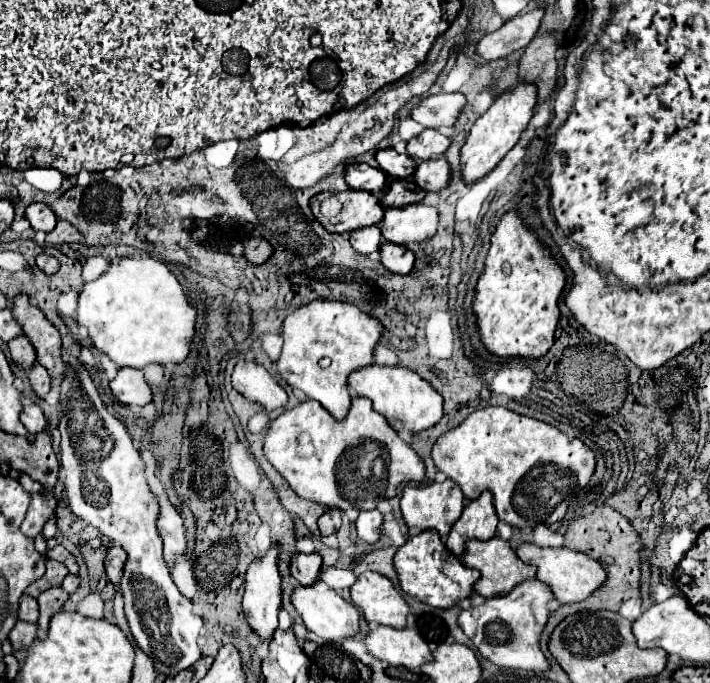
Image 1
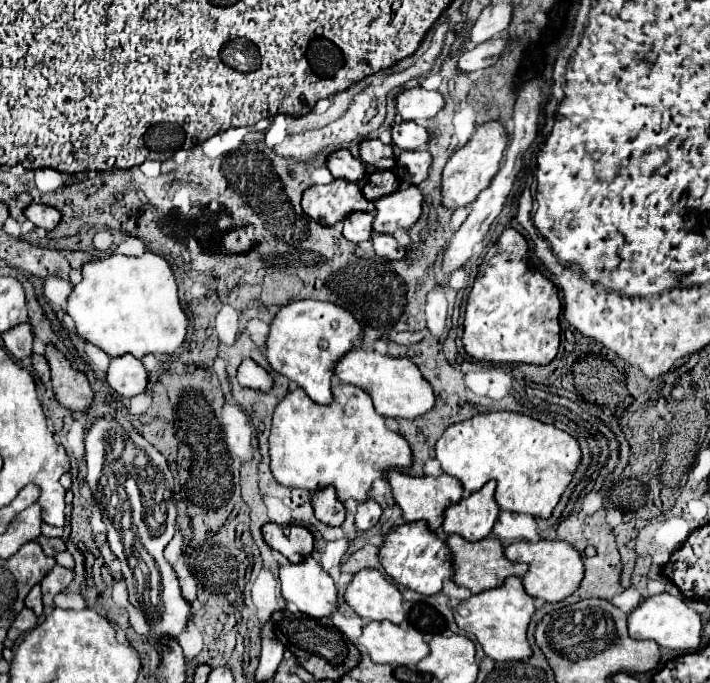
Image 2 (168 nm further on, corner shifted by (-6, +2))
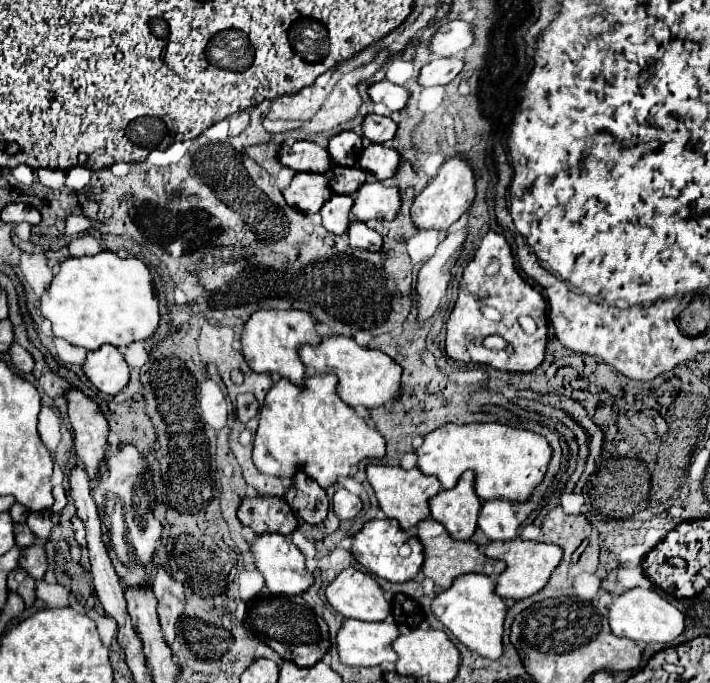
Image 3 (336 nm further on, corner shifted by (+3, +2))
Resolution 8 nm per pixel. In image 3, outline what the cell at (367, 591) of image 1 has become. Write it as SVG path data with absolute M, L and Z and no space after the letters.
M353 567L343 569L327 585L325 597L337 613L349 619L383 621L391 611L377 581Z

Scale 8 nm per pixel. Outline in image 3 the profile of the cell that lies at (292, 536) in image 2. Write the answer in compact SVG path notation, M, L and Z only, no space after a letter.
M273 495L243 497L237 509L237 517L243 525L249 525L255 533L281 533L289 535L297 529L297 519L293 509L283 499L273 499Z

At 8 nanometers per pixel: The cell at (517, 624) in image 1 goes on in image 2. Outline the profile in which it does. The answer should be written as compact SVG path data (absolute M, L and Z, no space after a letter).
M508 577L502 587L472 595L454 609L458 627L466 633L476 635L484 653L498 661L518 661L518 659L528 659L532 655L526 629L534 613L536 613L534 597L526 595L526 589L522 587L522 579L518 577Z

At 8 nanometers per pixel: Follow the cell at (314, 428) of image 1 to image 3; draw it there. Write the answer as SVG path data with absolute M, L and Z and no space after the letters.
M311 375L305 379L303 387L297 387L289 379L281 377L269 389L265 403L259 413L259 429L253 441L253 463L261 473L275 477L291 477L303 463L303 471L311 475L323 489L333 485L337 477L347 477L351 467L355 467L361 459L373 457L381 459L385 455L385 439L379 431L363 417L359 417L347 403L343 403L337 393L337 377L335 375Z

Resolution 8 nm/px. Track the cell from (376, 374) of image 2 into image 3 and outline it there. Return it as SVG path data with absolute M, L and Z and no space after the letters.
M331 335L325 337L317 347L313 345L301 345L299 347L301 361L305 363L305 373L311 375L311 367L317 373L333 373L337 375L337 395L341 401L345 401L351 407L379 407L387 401L393 401L401 393L401 367L389 359L383 351L377 349L365 349L359 347L351 337L343 335Z

